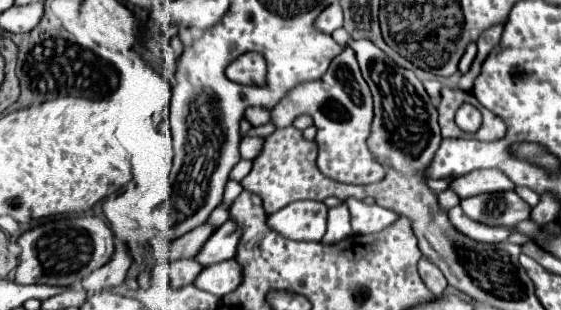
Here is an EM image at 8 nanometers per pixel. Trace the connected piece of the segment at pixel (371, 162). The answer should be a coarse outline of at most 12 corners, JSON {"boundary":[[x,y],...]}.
{"boundary":[[349,45],[321,79],[273,107],[287,127],[311,115],[317,167],[351,185],[385,175],[365,145],[369,85]]}

